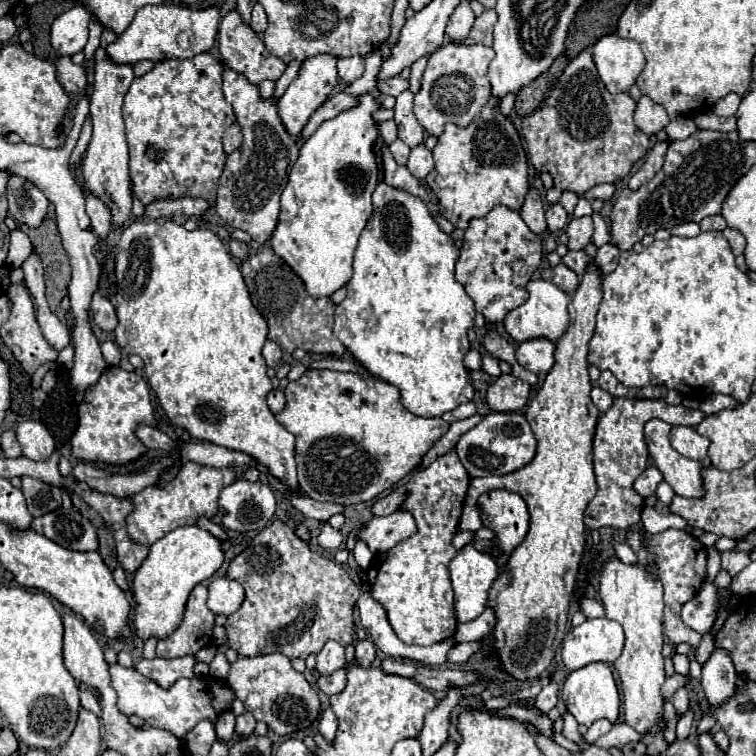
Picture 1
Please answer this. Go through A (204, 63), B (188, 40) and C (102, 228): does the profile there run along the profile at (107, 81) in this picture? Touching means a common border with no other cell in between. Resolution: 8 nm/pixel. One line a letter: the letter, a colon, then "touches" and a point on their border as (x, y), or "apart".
A: touches (124, 130)
B: touches (115, 60)
C: touches (104, 204)

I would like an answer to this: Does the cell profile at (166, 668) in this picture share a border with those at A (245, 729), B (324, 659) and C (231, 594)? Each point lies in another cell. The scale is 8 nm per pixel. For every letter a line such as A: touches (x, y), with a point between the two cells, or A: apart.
A: apart
B: apart
C: apart

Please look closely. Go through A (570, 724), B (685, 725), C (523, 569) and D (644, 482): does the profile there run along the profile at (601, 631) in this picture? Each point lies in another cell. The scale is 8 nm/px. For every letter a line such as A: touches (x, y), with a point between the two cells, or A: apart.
A: apart
B: apart
C: touches (561, 642)
D: apart

